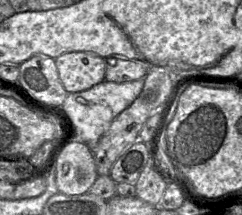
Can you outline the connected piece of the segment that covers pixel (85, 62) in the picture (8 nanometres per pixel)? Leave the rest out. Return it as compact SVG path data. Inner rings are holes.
M67 52L55 58L68 93L87 90L105 80L106 59L93 52Z

